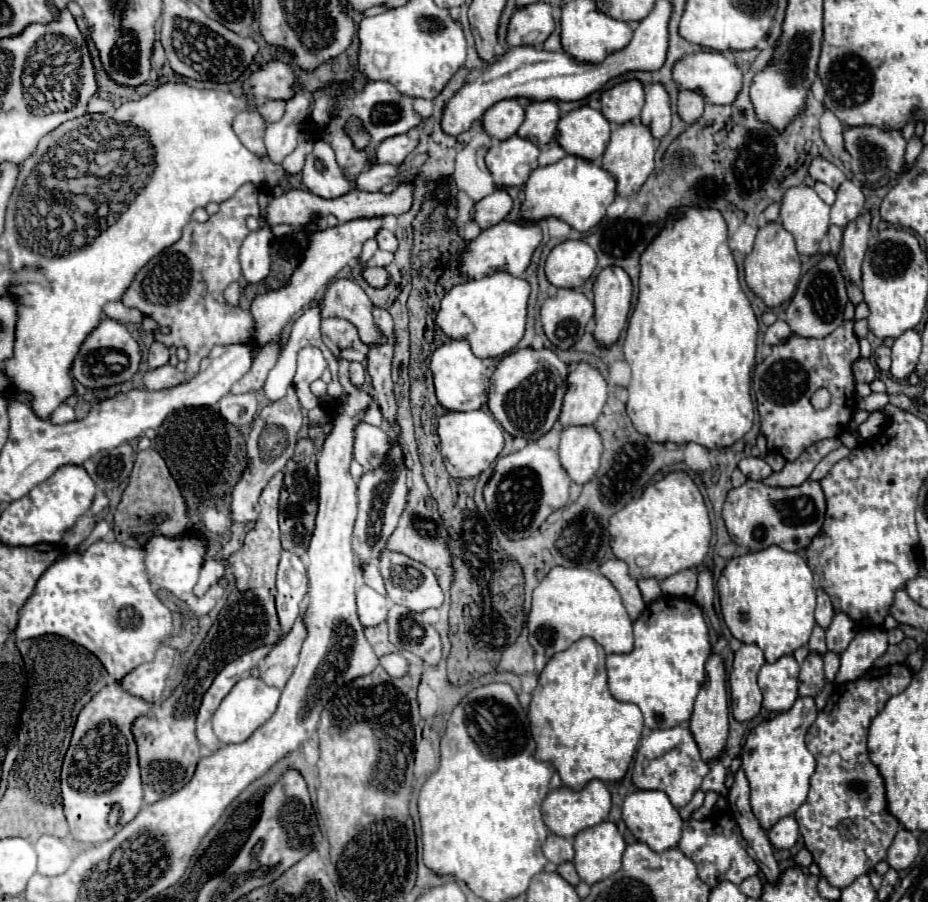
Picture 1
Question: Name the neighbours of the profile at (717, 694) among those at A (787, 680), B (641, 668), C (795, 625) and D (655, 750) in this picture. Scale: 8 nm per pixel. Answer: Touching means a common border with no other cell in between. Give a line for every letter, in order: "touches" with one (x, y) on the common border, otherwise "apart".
A: apart
B: touches (699, 689)
C: apart
D: touches (697, 744)

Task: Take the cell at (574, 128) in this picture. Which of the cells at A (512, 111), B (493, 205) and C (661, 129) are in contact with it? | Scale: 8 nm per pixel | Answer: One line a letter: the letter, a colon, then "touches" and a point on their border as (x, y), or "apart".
A: apart
B: apart
C: apart

